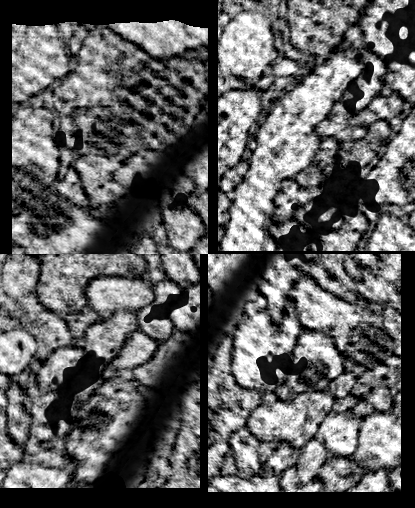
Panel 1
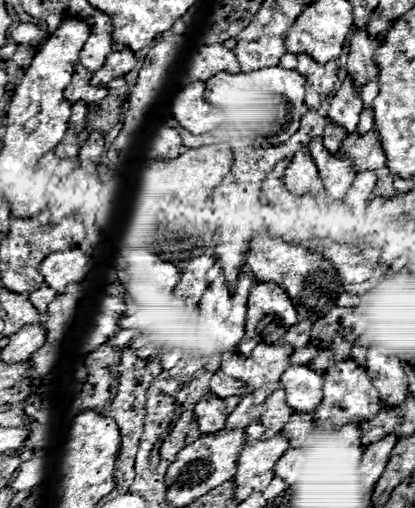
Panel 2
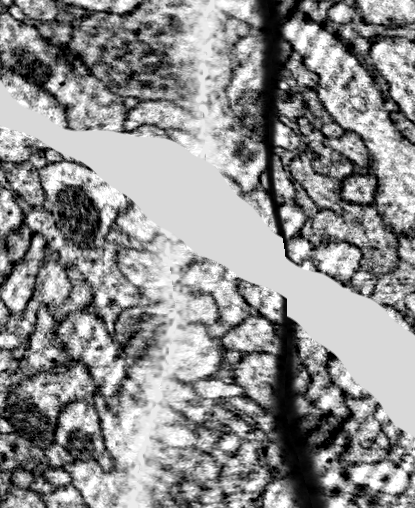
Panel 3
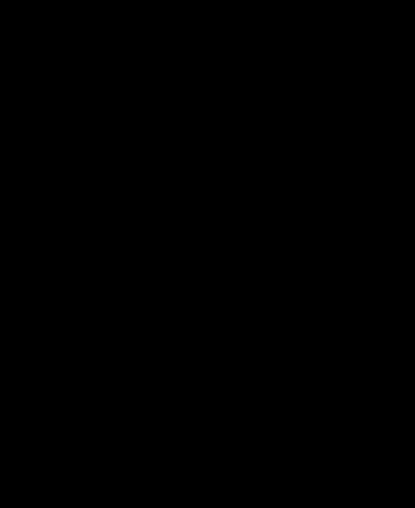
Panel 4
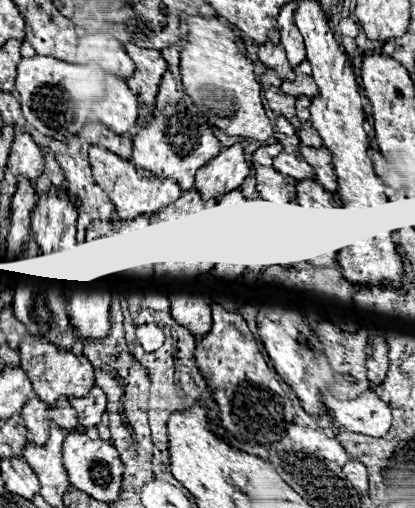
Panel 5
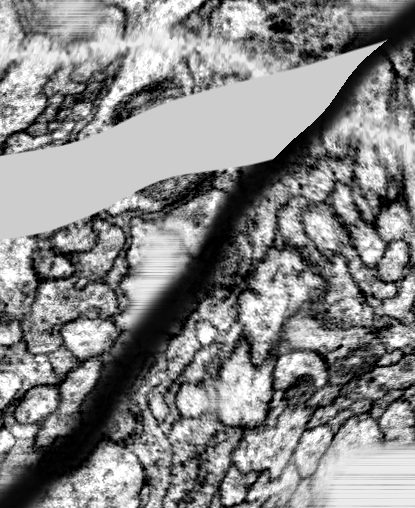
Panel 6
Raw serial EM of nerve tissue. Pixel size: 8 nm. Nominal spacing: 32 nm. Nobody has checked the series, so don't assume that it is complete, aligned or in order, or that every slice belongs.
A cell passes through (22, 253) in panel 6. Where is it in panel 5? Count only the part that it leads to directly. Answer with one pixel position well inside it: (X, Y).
(337, 114)

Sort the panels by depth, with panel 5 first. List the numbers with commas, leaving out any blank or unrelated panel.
5, 1, 2, 3, 6

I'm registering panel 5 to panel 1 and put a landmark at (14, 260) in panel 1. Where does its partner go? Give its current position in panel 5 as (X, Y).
(381, 300)

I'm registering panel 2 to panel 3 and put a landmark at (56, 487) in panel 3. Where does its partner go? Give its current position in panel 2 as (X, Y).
(307, 368)

